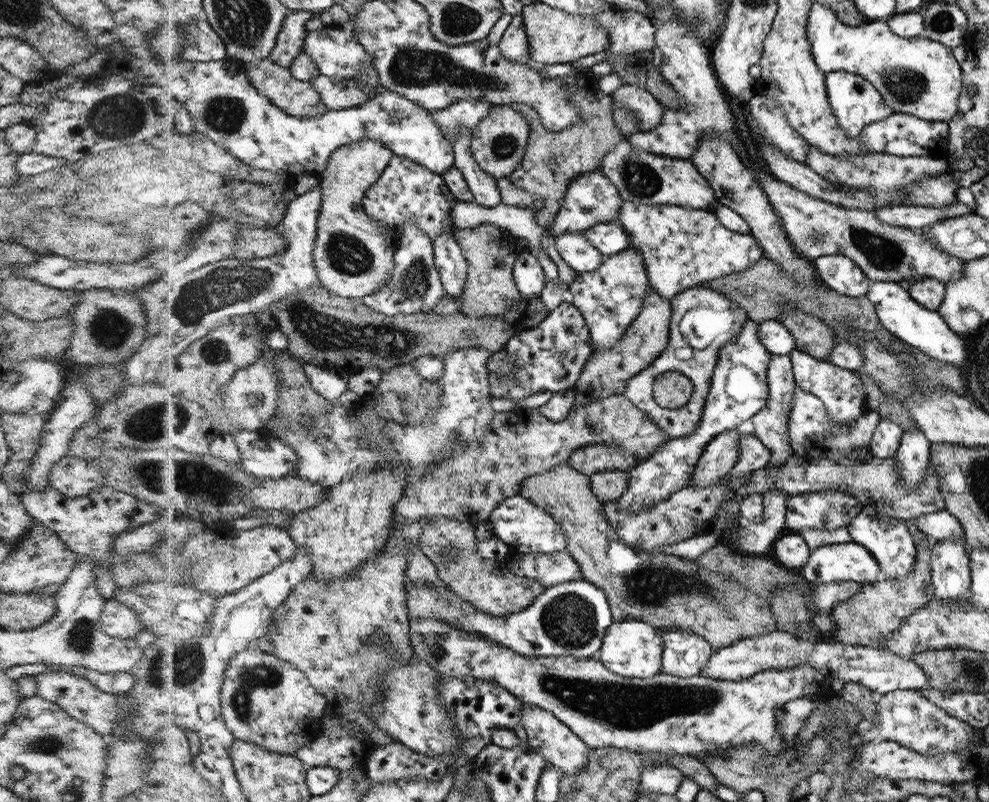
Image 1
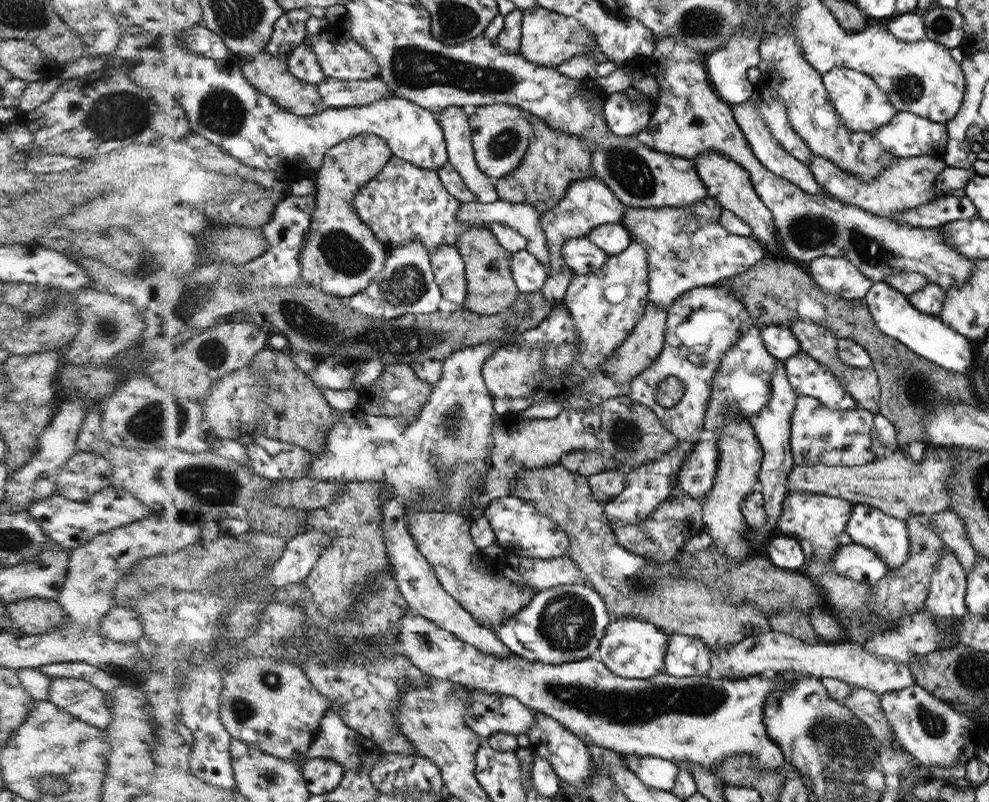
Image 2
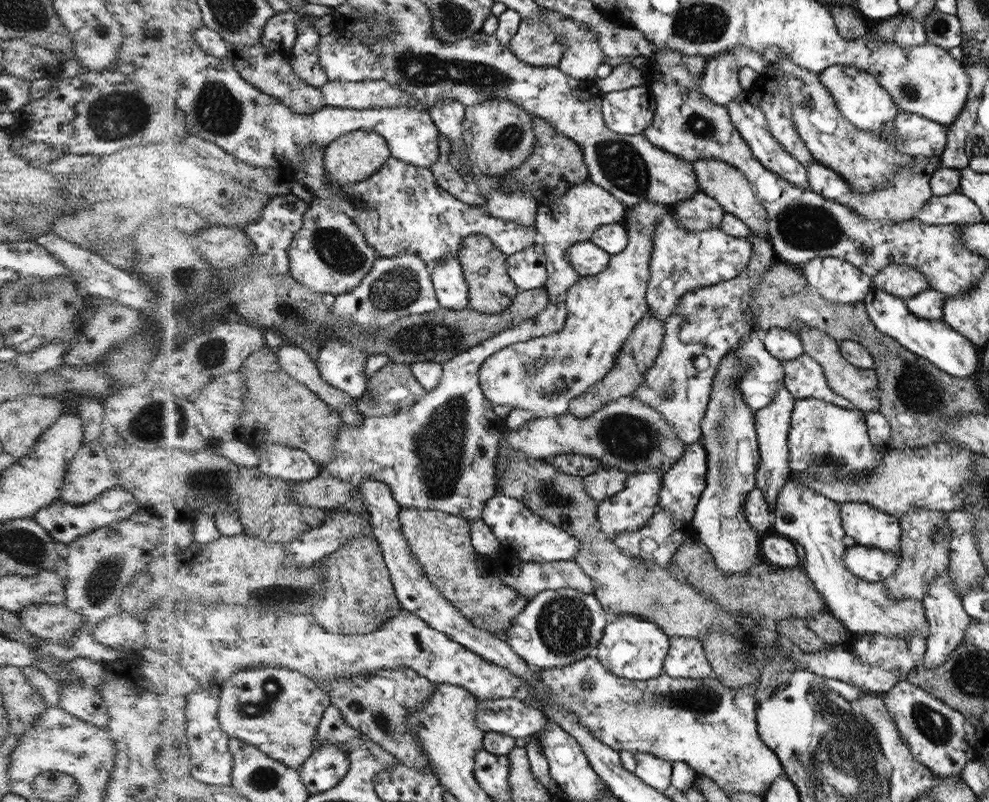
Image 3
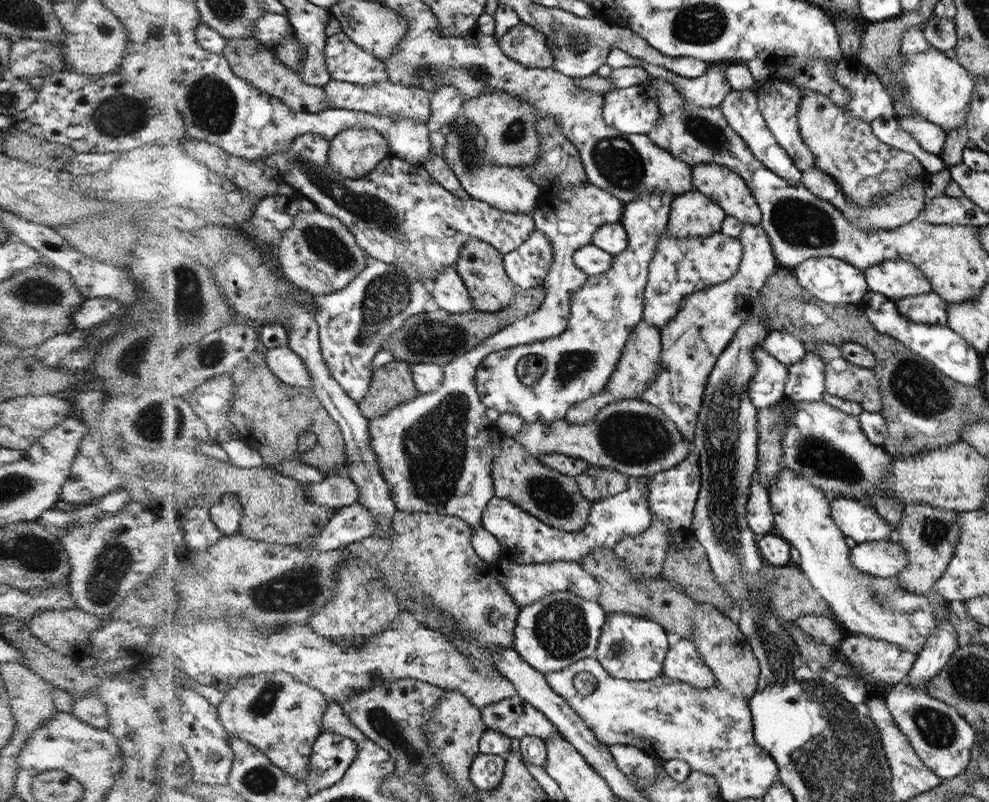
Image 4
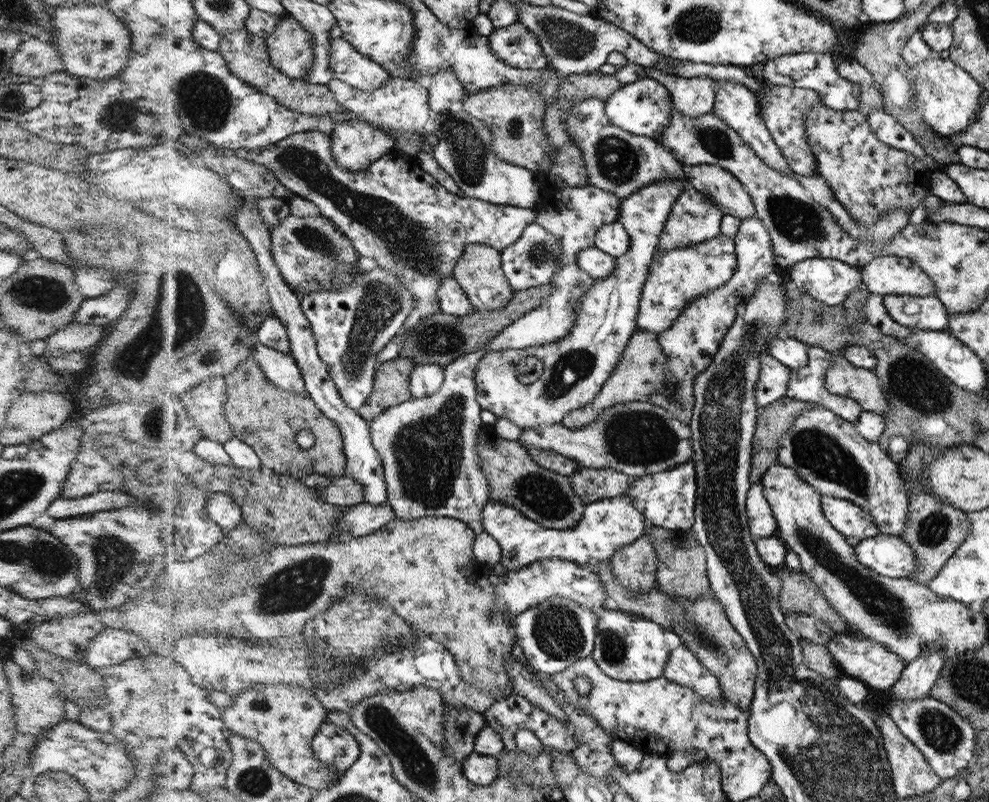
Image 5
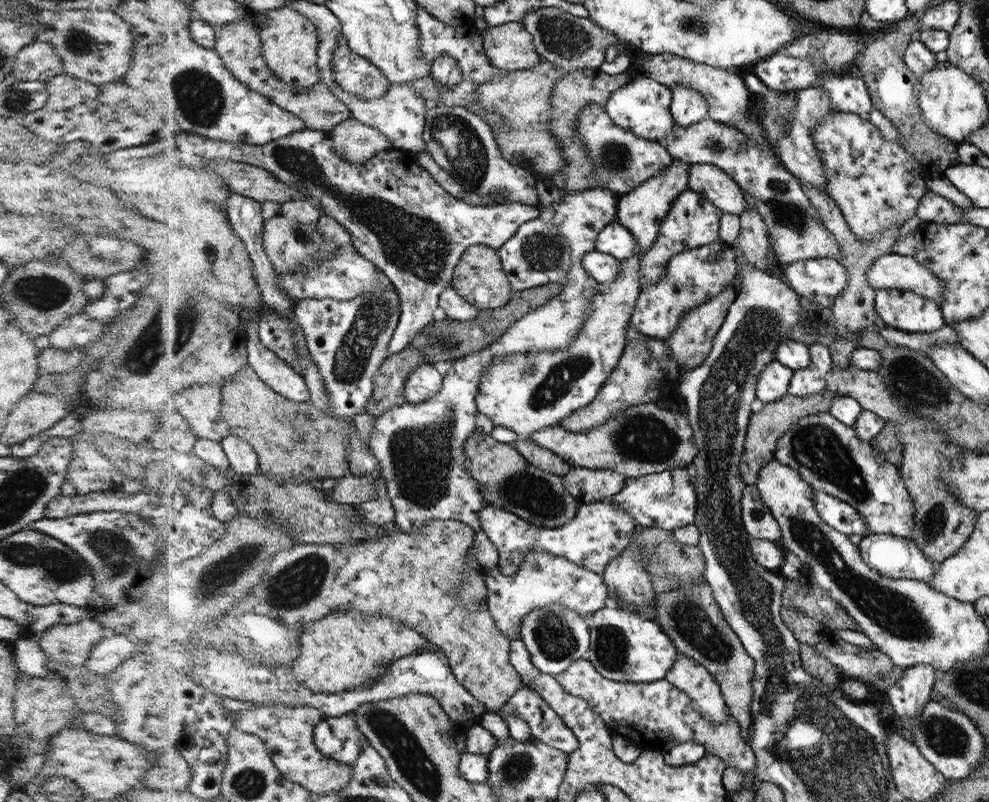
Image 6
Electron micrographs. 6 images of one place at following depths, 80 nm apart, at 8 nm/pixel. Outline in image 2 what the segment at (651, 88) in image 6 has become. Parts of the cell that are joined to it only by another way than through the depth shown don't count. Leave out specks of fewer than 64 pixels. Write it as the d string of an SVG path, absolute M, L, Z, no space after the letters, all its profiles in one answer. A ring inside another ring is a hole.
M624 92L609 93L606 97L608 102L602 103L602 114L607 127L612 133L618 136L629 137L646 131L652 118L650 104L655 103L651 101L651 98L649 98L649 102L632 102L632 99L628 98Z

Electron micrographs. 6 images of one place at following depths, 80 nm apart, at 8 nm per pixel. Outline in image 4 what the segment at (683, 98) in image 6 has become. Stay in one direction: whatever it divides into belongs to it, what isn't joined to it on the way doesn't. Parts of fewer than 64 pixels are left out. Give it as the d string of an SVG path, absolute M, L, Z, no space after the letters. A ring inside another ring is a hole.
M711 64L710 69L699 78L679 77L662 66L646 65L645 67L650 79L664 79L674 85L684 99L688 100L688 104L710 109L722 105L727 94L734 90L726 80L728 65Z

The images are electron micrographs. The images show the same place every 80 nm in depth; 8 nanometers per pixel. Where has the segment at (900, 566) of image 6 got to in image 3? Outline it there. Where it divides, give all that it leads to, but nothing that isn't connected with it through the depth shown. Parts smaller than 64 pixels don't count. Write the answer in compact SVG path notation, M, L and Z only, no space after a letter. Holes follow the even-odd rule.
M854 545L844 553L844 566L866 582L880 582L888 579L899 569L901 559L878 548Z

